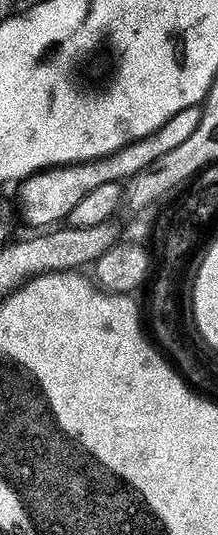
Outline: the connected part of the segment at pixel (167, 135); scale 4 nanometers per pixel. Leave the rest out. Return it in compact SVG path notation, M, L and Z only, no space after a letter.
M199 104L188 106L186 109L182 109L181 113L176 113L166 125L160 127L153 134L128 143L112 155L92 159L86 163L64 164L63 167L51 167L44 171L37 171L21 180L17 186L17 189L19 188L18 199L16 198L17 214L21 220L23 217L28 224L34 226L32 227L34 229L44 229L59 224L92 189L96 189L102 184L121 182L132 178L144 167L150 165L154 159L158 159L160 155L168 153L183 143L198 127L201 113L202 108Z

